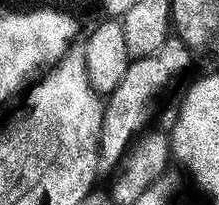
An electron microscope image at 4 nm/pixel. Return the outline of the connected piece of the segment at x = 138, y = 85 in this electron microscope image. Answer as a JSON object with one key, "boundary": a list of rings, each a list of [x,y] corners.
{"boundary":[[[168,36],[165,44],[153,52],[153,56],[132,58],[129,68],[125,68],[125,77],[121,84],[106,95],[103,107],[103,123],[100,124],[101,140],[99,141],[99,169],[103,172],[114,171],[119,161],[132,142],[148,129],[151,113],[155,110],[155,101],[163,94],[163,89],[174,80],[178,74],[183,74],[191,66],[193,55],[188,46],[177,36]]]}

